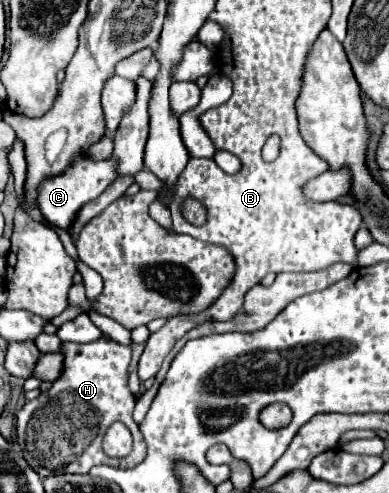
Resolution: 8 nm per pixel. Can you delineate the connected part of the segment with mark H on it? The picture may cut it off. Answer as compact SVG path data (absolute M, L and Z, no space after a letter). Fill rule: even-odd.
M102 335L92 343L66 341L62 343L60 353L64 355L64 365L58 381L36 399L26 401L26 405L16 413L16 427L26 427L28 465L40 477L88 473L94 465L110 465L118 469L136 467L146 457L146 441L132 419L136 397L128 389L130 347ZM114 421L122 421L134 437L132 453L122 459L108 457L102 451L102 437Z

